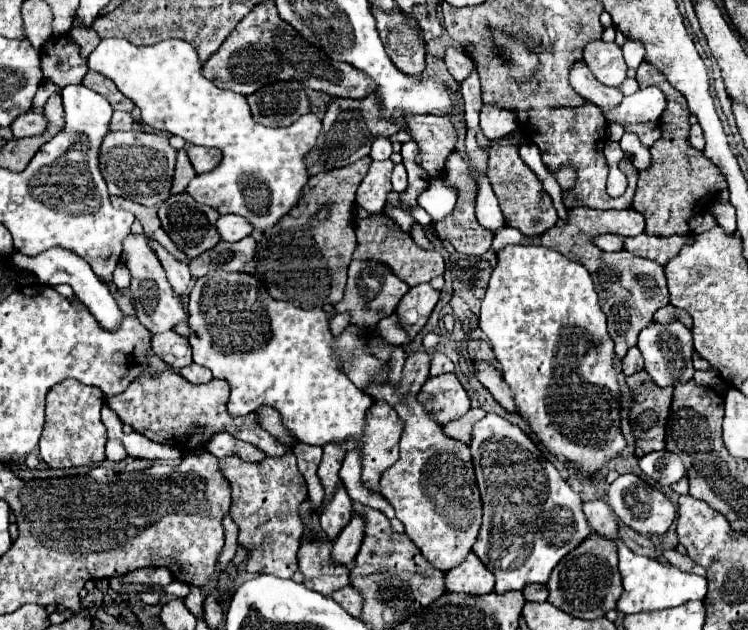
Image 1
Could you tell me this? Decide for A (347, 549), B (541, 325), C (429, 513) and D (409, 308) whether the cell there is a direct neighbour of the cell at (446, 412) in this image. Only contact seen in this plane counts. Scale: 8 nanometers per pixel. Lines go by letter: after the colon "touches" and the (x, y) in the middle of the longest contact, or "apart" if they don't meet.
A: apart
B: apart
C: touches (424, 405)
D: apart

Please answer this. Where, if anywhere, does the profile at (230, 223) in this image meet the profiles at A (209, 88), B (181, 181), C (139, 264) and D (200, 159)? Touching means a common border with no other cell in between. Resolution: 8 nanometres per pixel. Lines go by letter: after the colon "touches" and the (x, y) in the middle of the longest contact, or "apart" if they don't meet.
A: touches (242, 217)
B: apart
C: apart
D: apart

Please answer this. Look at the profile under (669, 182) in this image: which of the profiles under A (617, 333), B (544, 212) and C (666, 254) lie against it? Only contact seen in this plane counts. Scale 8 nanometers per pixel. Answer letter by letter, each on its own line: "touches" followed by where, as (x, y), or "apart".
A: touches (642, 215)
B: apart
C: touches (666, 236)

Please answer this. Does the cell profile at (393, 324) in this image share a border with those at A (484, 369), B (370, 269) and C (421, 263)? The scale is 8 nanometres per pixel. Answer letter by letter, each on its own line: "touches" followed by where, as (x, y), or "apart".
A: apart
B: touches (382, 318)
C: apart

